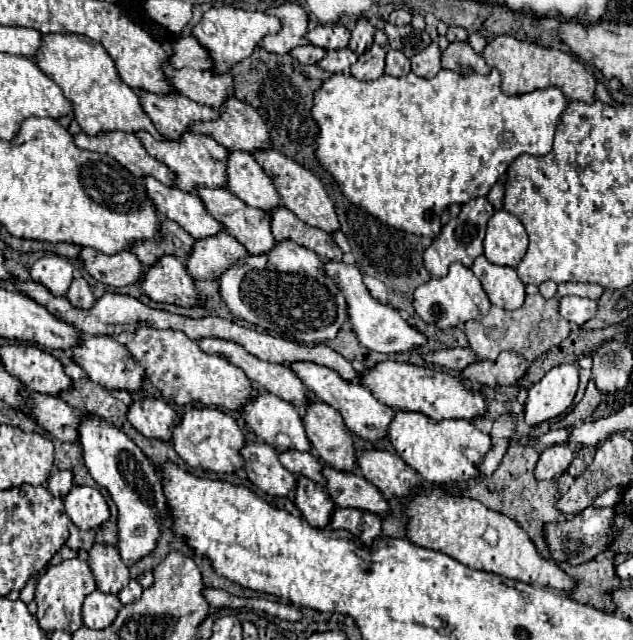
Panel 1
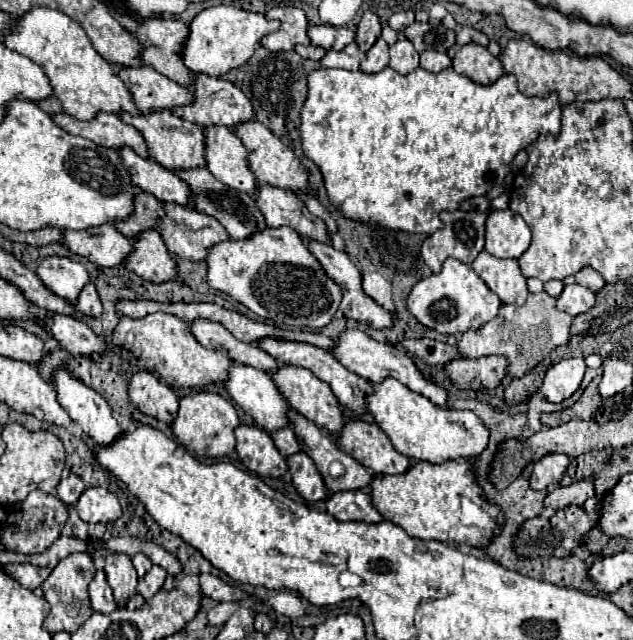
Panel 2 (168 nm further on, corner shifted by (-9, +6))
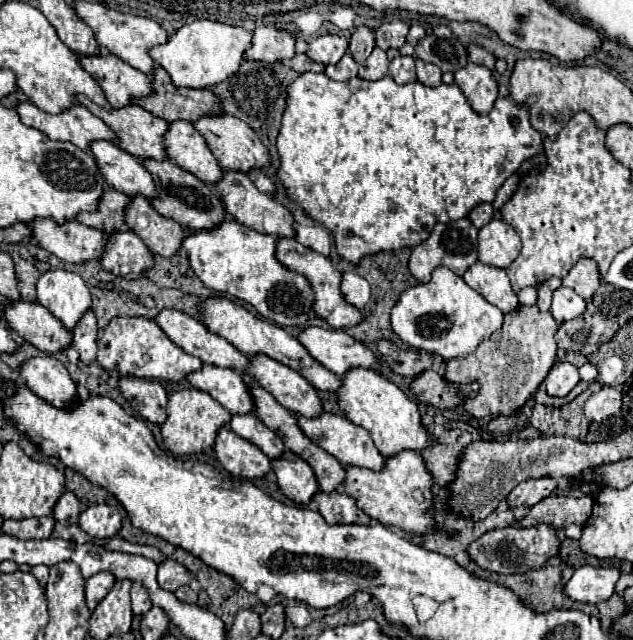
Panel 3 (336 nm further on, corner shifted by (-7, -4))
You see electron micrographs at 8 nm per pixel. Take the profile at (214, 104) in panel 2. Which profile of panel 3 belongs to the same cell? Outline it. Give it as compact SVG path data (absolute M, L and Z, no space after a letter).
M155 66L151 74L151 88L153 92L149 96L135 98L133 102L167 122L173 122L177 118L185 118L193 122L193 118L199 118L201 114L221 112L213 92L175 88L173 82L169 82L169 74L165 74L161 66Z

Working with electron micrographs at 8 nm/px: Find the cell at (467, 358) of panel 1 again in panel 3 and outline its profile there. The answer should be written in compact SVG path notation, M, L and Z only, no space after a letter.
M377 340L375 344L393 374L415 378L417 374L421 374L433 366L431 354L425 354L419 350L403 350L403 348L391 344L389 340Z

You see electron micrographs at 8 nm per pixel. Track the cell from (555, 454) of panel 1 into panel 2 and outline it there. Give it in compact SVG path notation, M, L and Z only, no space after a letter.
M547 454L541 460L535 462L533 472L531 472L531 488L543 490L555 482L559 482L569 466L569 456L567 454Z

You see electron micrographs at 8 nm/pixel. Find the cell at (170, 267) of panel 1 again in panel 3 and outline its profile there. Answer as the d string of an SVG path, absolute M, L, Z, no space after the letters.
M117 230L105 238L105 248L99 258L107 272L123 278L139 278L149 266L153 266L151 250L133 234L133 230Z

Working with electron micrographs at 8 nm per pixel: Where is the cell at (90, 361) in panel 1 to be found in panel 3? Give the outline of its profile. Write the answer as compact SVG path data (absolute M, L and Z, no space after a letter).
M5 302L3 304L3 320L15 330L21 338L37 346L47 354L55 354L71 344L71 332L53 318L53 314L41 306L39 302Z

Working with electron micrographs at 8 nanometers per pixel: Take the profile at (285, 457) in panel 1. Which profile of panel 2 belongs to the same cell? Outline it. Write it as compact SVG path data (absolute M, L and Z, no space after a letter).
M283 428L283 430L275 432L271 438L275 440L275 446L279 448L279 452L281 452L283 456L291 456L291 454L301 452L301 446L297 444L295 432L293 432L291 428Z

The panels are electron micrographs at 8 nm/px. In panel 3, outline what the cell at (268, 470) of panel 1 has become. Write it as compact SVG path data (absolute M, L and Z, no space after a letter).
M219 428L213 444L215 458L233 476L247 480L261 478L271 470L271 460L253 442L233 434L229 428Z

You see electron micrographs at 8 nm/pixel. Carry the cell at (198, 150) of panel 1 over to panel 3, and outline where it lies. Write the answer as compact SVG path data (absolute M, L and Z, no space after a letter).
M77 94L75 98L77 98L77 102L79 102L81 106L85 106L91 114L95 114L97 118L101 118L101 120L115 132L115 136L117 136L115 144L117 144L121 150L125 150L125 152L133 154L135 158L141 158L141 160L143 160L143 158L155 158L155 160L163 160L163 158L165 158L165 148L161 146L161 138L165 136L165 130L167 130L169 124L167 124L163 118L157 118L157 116L149 114L147 110L143 110L143 108L137 106L137 104L127 104L127 106L121 106L121 108L105 110L103 106L97 106L97 104L89 102L83 94Z

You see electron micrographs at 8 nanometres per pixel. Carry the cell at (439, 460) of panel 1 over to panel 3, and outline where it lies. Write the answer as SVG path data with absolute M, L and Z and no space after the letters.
M349 368L341 376L341 388L335 394L337 404L349 422L365 428L385 458L389 458L389 454L397 454L397 450L423 450L425 446L433 444L431 436L423 430L417 404L411 402L393 382L383 378L379 372Z

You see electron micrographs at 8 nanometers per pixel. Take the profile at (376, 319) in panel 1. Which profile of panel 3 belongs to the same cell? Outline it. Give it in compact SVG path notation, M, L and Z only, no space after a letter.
M279 238L277 240L277 246L275 246L275 258L291 272L299 272L303 274L309 284L313 286L313 292L315 292L315 302L313 302L313 310L317 312L317 316L321 316L323 320L329 322L331 328L349 328L349 326L355 326L363 320L363 314L345 302L341 290L339 290L339 284L341 284L341 272L337 272L329 258L323 256L323 254L317 254L315 250L299 244L295 238Z

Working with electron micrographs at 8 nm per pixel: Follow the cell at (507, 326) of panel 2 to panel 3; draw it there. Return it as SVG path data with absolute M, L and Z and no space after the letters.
M519 306L515 312L505 314L505 322L503 322L501 332L497 330L491 338L487 338L473 354L469 354L469 358L447 362L445 374L443 374L447 382L453 382L453 384L479 382L477 396L475 398L463 398L465 412L469 412L477 420L483 420L487 416L511 416L511 414L515 414L527 402L527 398L531 398L537 392L539 384L545 380L547 372L555 364L557 342L553 336L557 332L557 326L559 324L553 320L551 312L541 312L541 310L537 310L537 306Z

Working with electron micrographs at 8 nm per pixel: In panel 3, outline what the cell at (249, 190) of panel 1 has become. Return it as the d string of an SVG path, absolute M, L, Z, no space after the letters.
M169 122L163 146L169 160L173 160L179 168L195 174L199 180L215 184L217 178L221 178L223 168L217 166L217 160L213 158L213 154L209 154L209 148L205 146L205 138L201 138L201 134L193 130L191 122Z

